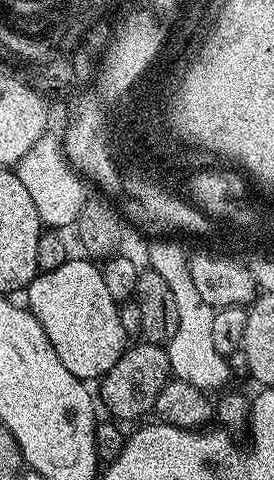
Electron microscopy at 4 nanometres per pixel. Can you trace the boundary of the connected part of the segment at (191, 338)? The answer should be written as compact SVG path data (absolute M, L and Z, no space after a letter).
M154 240L144 250L149 258L153 258L158 271L162 271L164 280L168 280L168 288L172 288L172 296L176 299L176 336L172 336L172 340L165 343L164 349L175 379L198 386L202 391L213 392L217 386L225 387L225 382L230 378L230 370L226 367L227 359L212 348L212 316L215 307L200 300L200 292L196 292L196 284L192 280L187 251L182 251L181 244L174 241Z

